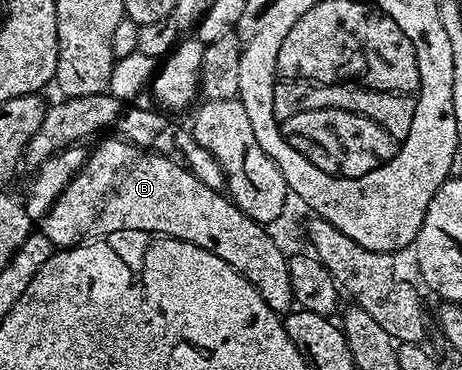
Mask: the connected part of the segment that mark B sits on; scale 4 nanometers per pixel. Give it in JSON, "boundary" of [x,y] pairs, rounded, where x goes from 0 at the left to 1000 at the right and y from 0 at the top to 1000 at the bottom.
{"boundary":[[[275,376],[258,378],[210,378],[210,392],[193,414],[182,397],[134,403],[76,459],[78,481],[61,511],[56,562],[69,605],[113,665],[154,668],[201,646],[240,643],[240,630],[277,627],[338,630],[329,635],[394,646],[498,711],[498,722],[506,722],[506,732],[522,738],[554,778],[558,797],[576,808],[576,819],[595,846],[621,851],[634,843],[636,805],[628,770],[623,697],[602,678],[600,659],[574,611],[541,592],[541,581],[526,576],[502,546],[502,535],[478,514],[446,505],[446,495],[431,489],[407,459],[405,443],[390,438],[387,446],[387,432],[303,403]]]}

